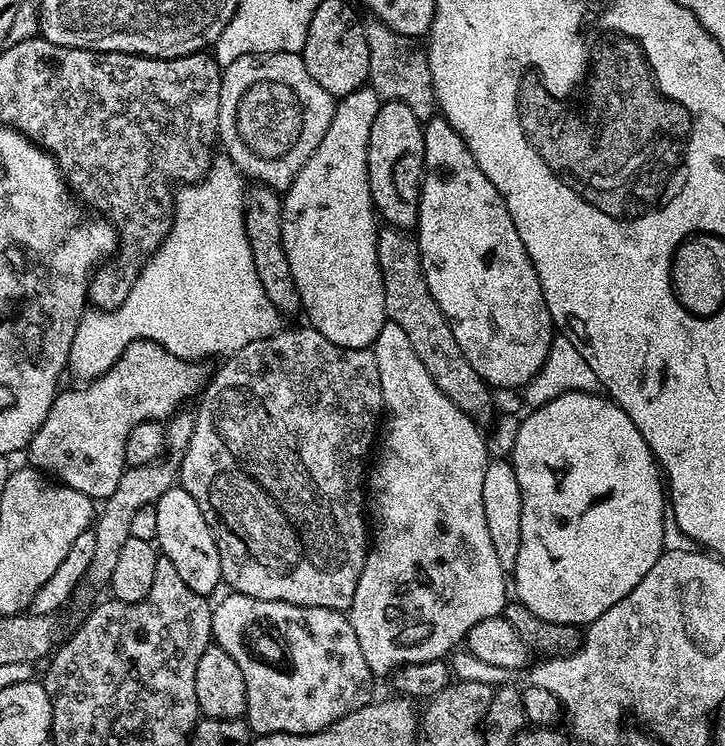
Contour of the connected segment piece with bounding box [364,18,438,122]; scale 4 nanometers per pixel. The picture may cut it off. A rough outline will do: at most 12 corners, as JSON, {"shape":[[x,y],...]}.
{"shape":[[380,19],[364,24],[368,84],[421,122],[438,105],[427,55]]}

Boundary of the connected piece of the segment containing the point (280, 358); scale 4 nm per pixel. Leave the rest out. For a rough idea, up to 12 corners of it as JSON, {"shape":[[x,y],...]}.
{"shape":[[242,346],[194,408],[178,484],[344,612],[384,411],[371,348]]}

